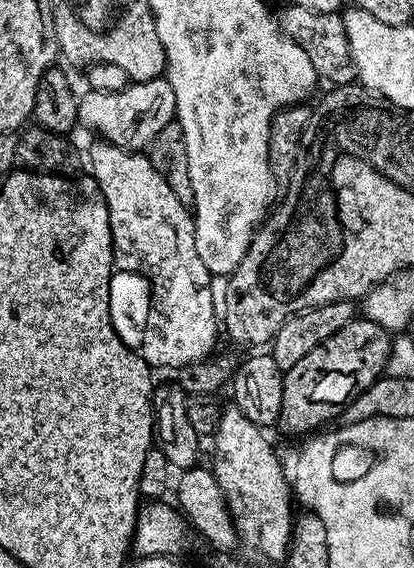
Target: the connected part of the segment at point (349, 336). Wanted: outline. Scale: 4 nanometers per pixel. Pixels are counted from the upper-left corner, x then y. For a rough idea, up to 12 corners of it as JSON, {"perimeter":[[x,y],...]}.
{"perimeter":[[356,317],[284,372],[277,426],[306,436],[382,378],[391,332]]}

